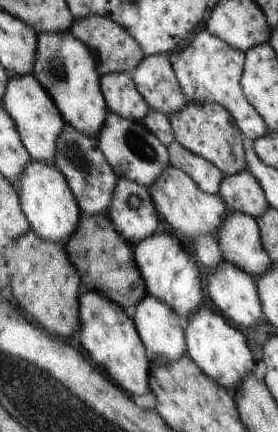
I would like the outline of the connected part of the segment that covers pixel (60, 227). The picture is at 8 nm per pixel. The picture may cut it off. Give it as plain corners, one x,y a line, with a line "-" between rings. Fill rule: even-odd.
33,159
18,183
23,193
23,214
31,223
33,233
45,241
65,245
71,239
71,235
75,233
81,221
82,212
61,171
57,170
54,165
47,165
47,163

